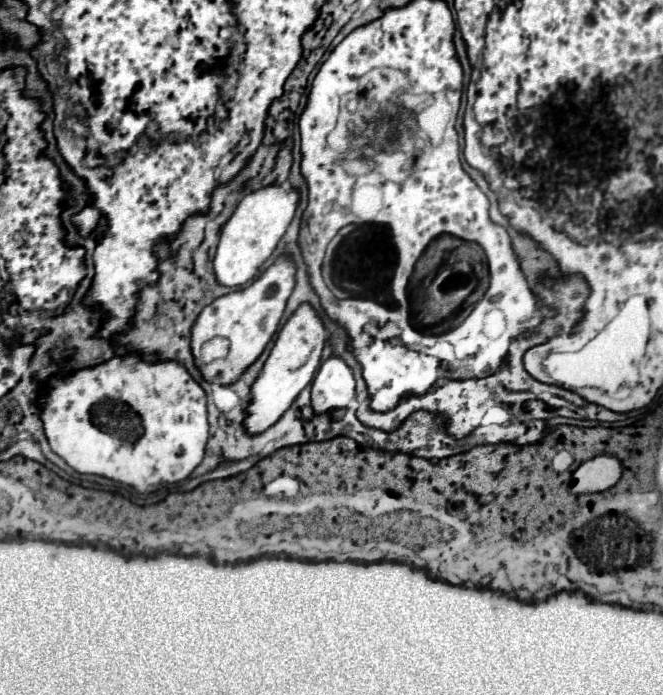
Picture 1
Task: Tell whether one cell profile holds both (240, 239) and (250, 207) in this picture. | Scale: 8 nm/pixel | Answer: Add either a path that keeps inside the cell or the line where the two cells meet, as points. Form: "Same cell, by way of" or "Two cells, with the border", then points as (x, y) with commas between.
Same cell, by way of (241, 222)

